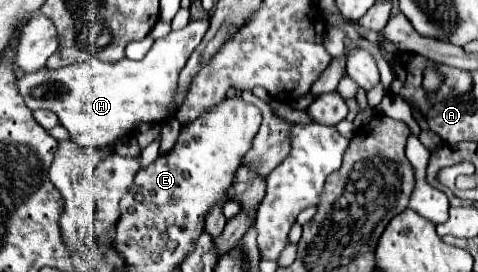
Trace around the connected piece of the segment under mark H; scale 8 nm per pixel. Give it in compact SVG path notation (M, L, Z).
M192 20L180 30L154 40L148 54L134 62L122 58L118 62L100 62L90 58L82 64L70 64L58 70L42 68L18 80L18 90L30 110L50 110L60 118L60 124L70 132L70 140L84 148L108 146L118 138L136 132L142 124L162 124L170 118L178 76L186 66L192 50L202 42L210 22Z

